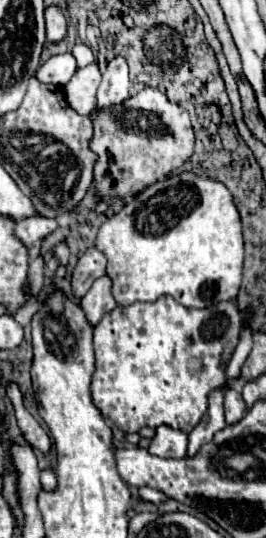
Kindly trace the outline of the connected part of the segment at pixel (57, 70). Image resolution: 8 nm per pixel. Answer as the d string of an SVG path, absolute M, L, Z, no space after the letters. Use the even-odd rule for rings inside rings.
M60 54L60 56L52 56L50 60L46 60L40 66L40 70L38 70L36 76L42 82L56 84L56 86L64 86L74 76L76 70L78 70L76 58L72 54Z

